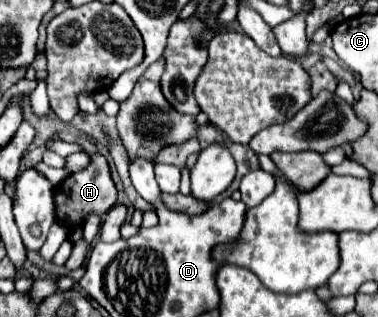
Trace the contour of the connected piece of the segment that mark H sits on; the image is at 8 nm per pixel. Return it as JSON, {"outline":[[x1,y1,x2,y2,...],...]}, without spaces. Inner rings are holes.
{"outline":[[101,153,91,155,91,163,89,163,83,171,71,173,71,175,67,177,65,185,67,185,67,195,69,195,69,199,67,199,67,205,65,205,63,211,61,211,61,185,55,187,55,215,57,215,59,223,61,223,63,227,67,227,67,231,73,231,73,229,77,229,77,227,83,227,83,225,87,223,87,217,89,217,91,213,103,217,103,215,107,215,107,211,109,211,111,207,117,205,117,189,115,189,115,183,113,183,113,179,111,179,109,163,107,163,107,159,105,159]]}

